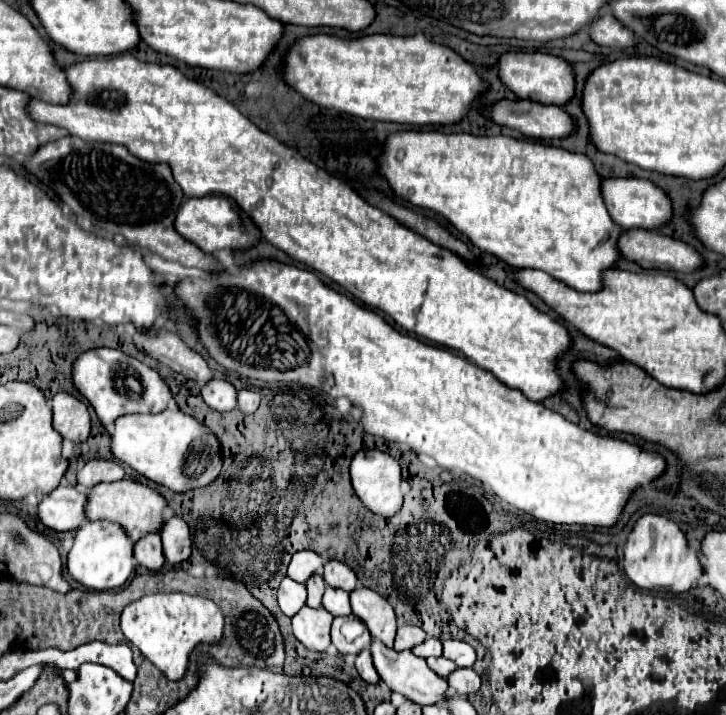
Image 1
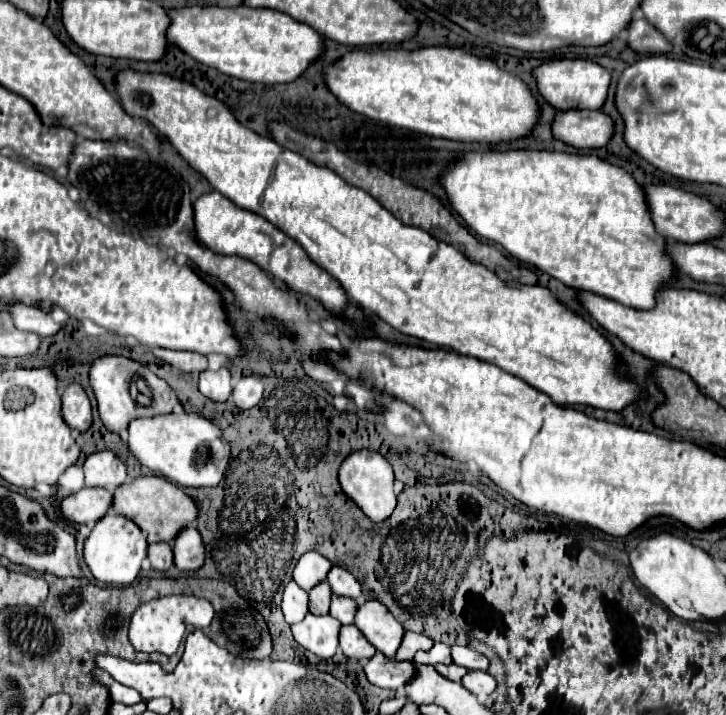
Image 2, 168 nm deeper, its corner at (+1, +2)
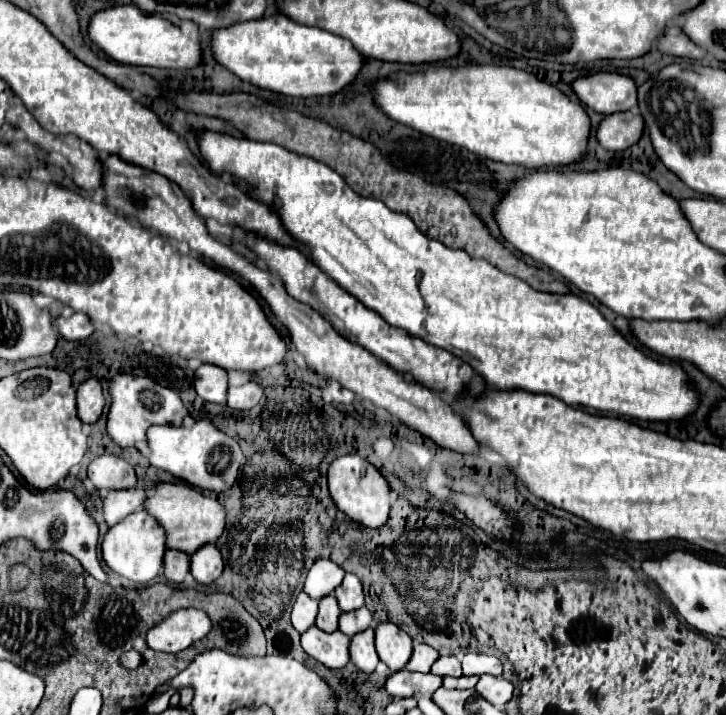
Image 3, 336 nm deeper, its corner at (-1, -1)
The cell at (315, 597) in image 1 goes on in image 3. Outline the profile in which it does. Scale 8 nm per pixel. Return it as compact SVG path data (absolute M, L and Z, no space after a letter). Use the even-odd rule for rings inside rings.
M326 596L322 598L320 602L320 610L318 610L318 616L316 616L316 626L320 630L326 630L328 634L330 632L336 632L338 630L338 618L340 618L340 606L336 602L334 596Z

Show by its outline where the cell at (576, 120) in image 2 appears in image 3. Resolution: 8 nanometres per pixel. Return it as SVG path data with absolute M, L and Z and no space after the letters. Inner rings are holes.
M628 110L628 112L618 112L610 114L602 120L598 128L598 142L606 150L626 150L634 146L644 132L644 120L640 112Z

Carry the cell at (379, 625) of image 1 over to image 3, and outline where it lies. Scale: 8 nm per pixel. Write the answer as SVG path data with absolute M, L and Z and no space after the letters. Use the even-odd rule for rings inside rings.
M384 622L376 628L376 652L392 672L398 672L412 656L412 638L396 624Z

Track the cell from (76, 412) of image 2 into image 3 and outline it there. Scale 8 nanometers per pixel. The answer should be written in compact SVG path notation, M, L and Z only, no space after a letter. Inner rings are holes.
M88 378L78 388L78 416L84 424L94 424L104 410L104 392L98 378Z

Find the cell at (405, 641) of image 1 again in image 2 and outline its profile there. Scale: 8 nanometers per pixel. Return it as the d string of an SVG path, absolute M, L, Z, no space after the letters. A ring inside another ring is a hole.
M406 631L404 633L404 637L402 637L402 645L400 645L400 649L398 649L398 653L396 653L396 659L398 661L412 661L412 657L414 657L414 653L418 651L418 649L430 649L434 645L434 641L430 639L430 637L426 637L426 635L422 635L422 633L412 633L412 631Z

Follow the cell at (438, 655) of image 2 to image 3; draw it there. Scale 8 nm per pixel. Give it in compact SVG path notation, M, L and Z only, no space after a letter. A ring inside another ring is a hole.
M440 656L434 666L432 666L432 672L438 674L438 676L462 676L462 670L460 670L460 662L456 656Z

